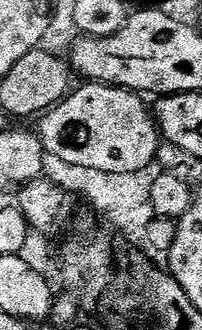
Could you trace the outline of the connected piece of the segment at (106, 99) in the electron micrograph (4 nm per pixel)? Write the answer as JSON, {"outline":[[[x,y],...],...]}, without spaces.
{"outline":[[[87,82],[84,88],[76,87],[74,91],[63,97],[53,108],[38,117],[37,135],[43,143],[43,151],[56,155],[73,166],[85,166],[105,174],[126,174],[143,170],[156,163],[161,137],[159,126],[155,123],[152,109],[142,95],[131,92],[128,88],[114,88],[112,84]]]}

